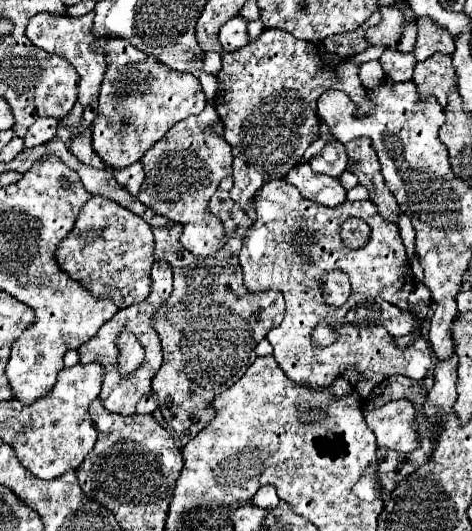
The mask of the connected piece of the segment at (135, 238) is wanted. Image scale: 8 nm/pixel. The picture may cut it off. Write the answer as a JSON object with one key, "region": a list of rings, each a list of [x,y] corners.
{"region":[[[91,197],[77,217],[73,233],[57,247],[59,267],[73,279],[81,281],[93,295],[113,299],[119,309],[141,303],[151,293],[153,233],[151,227],[129,209],[107,197]]]}

